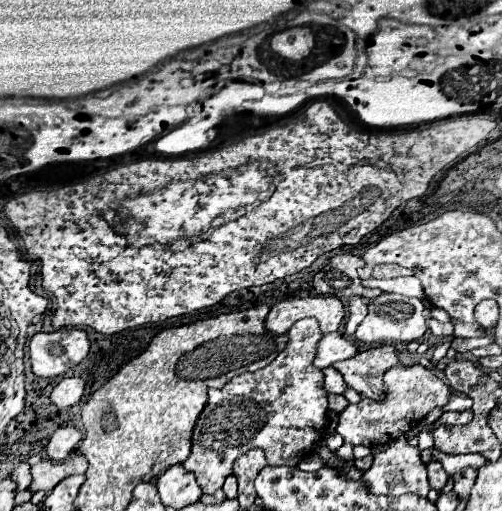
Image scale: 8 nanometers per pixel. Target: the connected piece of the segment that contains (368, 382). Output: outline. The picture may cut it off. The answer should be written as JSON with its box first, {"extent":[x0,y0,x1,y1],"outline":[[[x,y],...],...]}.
{"extent":[334,346,400,402],"outline":[[[378,346],[372,350],[364,350],[350,360],[334,364],[334,368],[342,372],[344,382],[350,388],[354,388],[364,398],[378,402],[384,398],[382,376],[394,366],[400,366],[400,358],[394,346]]]}

